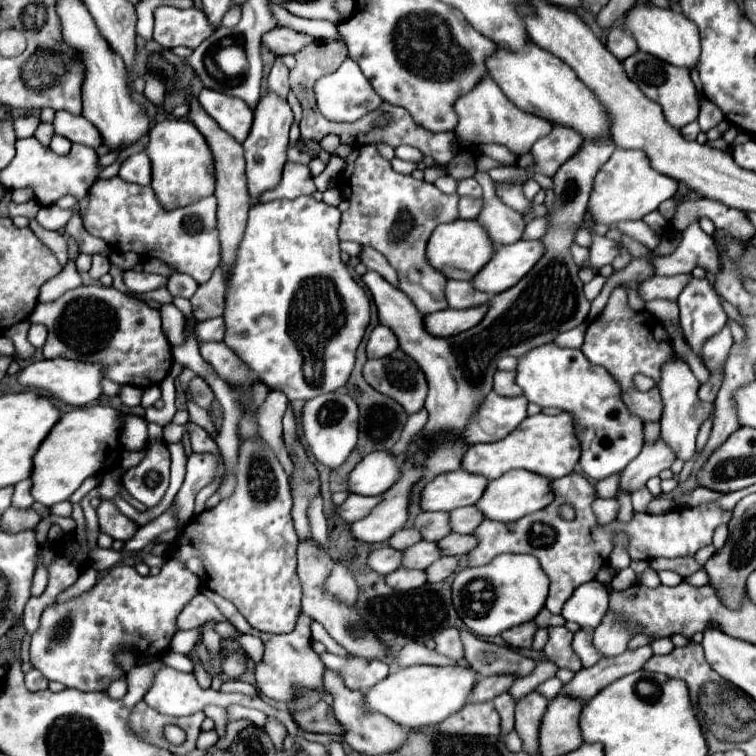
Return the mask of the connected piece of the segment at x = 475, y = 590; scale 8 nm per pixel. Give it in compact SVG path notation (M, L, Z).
M500 554L480 568L464 568L452 584L452 600L458 616L476 636L498 636L506 628L534 620L548 596L548 576L530 554Z

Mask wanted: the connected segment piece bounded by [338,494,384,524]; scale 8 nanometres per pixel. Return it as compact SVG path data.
M350 494L348 500L338 506L338 516L344 522L356 522L362 520L364 516L368 516L368 512L372 512L372 508L376 508L376 504L380 504L380 500L384 500L382 496L360 496L360 494Z

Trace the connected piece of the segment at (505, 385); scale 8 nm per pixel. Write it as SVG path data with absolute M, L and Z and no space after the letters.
M496 372L494 374L494 392L500 396L520 396L520 388L514 382L514 372Z

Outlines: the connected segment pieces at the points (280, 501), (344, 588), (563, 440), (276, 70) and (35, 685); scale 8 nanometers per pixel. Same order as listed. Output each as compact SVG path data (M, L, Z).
M246 440L240 444L236 482L238 482L236 490L230 498L222 500L216 508L204 510L186 524L186 528L178 536L172 556L182 560L188 566L188 570L192 570L210 590L230 600L256 630L274 634L292 632L300 616L302 588L298 576L294 576L296 574L294 552L300 540L294 534L294 524L290 516L292 496L288 476L280 466L278 458L274 456L272 448L264 440Z
M336 562L332 568L332 574L326 582L326 588L330 590L330 594L336 594L338 600L354 604L356 596L358 596L358 584L352 578L354 578L352 572L342 562Z
M568 412L556 416L536 414L536 416L528 416L524 424L520 424L504 440L490 442L490 444L474 444L472 448L468 448L468 452L464 454L462 470L482 474L488 476L488 480L494 480L506 474L508 470L522 468L522 470L542 474L550 480L556 480L560 476L568 476L568 472L574 470L578 460L580 460L580 442L574 430L572 414Z
M278 56L274 66L272 66L272 70L270 70L270 76L268 76L268 88L272 92L276 92L278 96L282 96L282 98L286 98L288 90L290 90L290 86L288 86L288 72L290 70L284 66L282 58Z
M32 668L32 670L26 674L26 688L32 690L32 692L46 690L46 688L48 688L48 680L46 680L36 668Z

